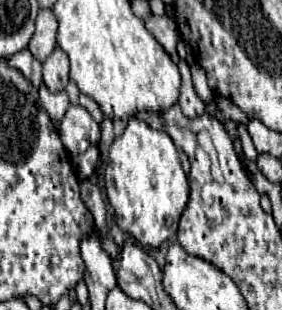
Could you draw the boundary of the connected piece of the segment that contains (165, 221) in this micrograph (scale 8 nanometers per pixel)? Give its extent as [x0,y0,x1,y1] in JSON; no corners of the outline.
[105,118,189,246]

